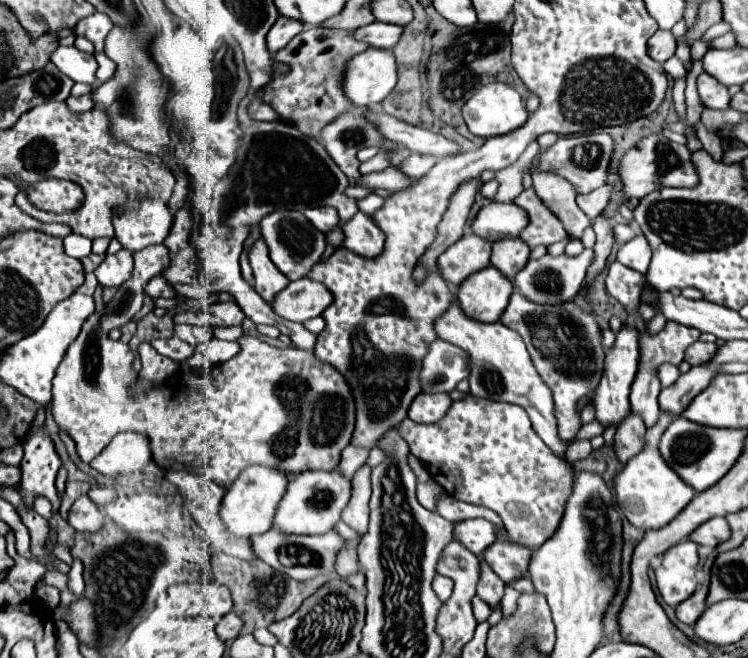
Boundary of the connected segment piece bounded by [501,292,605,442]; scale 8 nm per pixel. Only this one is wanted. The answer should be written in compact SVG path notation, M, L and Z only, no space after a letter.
M513 292L509 306L501 316L501 322L507 328L519 332L523 342L527 344L527 350L531 354L531 360L539 376L553 392L555 416L559 422L559 436L571 442L583 426L577 404L581 398L593 396L601 380L601 372L605 368L601 326L595 320L595 314L589 310L583 310L573 300L565 304L547 306L547 304L533 304L531 300L525 300L525 296L521 296L519 292Z

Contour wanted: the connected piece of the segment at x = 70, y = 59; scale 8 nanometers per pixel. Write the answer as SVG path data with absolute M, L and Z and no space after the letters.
M59 46L53 52L51 62L63 74L67 74L73 82L85 82L91 88L97 86L97 78L95 78L97 62L95 62L93 54L85 54L85 52L77 50L75 46Z

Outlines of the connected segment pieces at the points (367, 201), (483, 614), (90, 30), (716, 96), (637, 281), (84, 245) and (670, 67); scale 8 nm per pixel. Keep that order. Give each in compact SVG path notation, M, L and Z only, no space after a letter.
M371 194L371 196L367 196L367 198L363 198L359 204L361 204L361 212L369 212L369 214L373 214L373 212L377 212L381 206L383 206L383 202L385 202L385 198L381 198L381 196L375 196L375 194Z
M475 596L475 598L473 598L473 612L475 612L477 622L485 622L485 620L489 618L489 614L491 614L491 608L489 608L483 600L479 600L479 598Z
M93 14L87 16L85 20L79 20L75 30L75 36L85 36L93 42L95 52L101 52L104 49L105 36L111 32L113 24L105 14Z
M707 72L699 74L697 88L699 88L699 98L703 106L713 110L729 110L729 100L731 100L729 90L723 84L719 84L713 76L709 76Z
M615 260L609 266L605 284L607 284L607 292L613 298L617 298L627 310L631 310L639 302L641 288L643 288L643 274L631 270Z
M73 232L63 240L63 246L65 246L65 254L69 254L69 256L73 256L77 260L91 254L91 240L85 238L85 236L73 234Z
M671 56L671 58L663 64L663 68L665 68L665 72L667 72L673 80L687 78L687 70L685 70L685 66L681 64L681 60L679 60L677 56Z

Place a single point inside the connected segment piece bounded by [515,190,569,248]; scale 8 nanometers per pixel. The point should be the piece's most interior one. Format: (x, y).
(544, 228)

